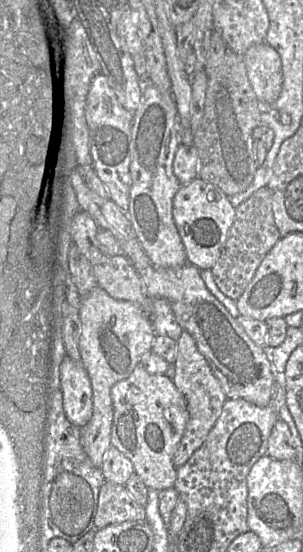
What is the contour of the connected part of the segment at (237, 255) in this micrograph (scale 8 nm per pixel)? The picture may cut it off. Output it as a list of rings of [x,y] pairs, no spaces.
[[[267,186],[261,187],[235,208],[235,219],[226,242],[210,269],[220,291],[236,301],[252,280],[266,254],[280,238],[274,221],[271,192]]]

